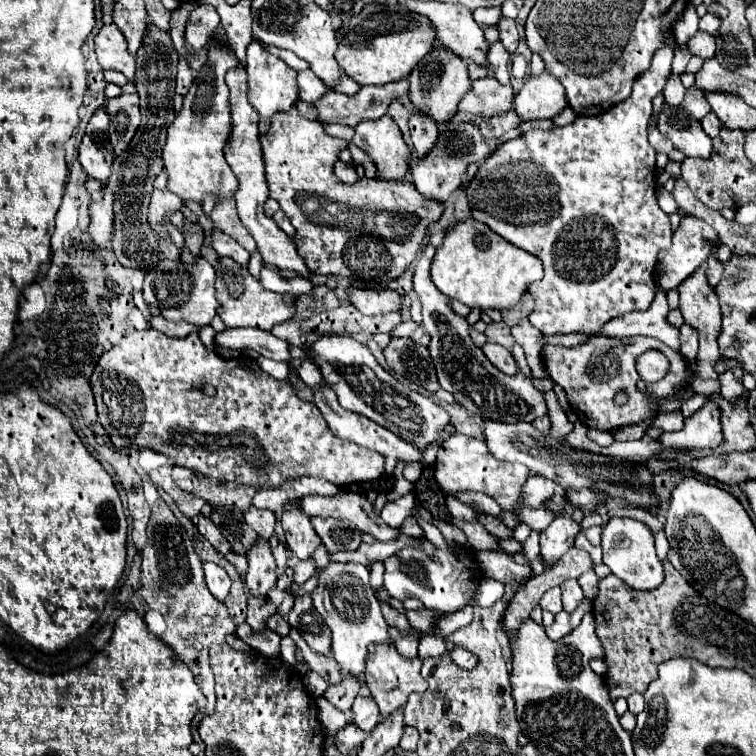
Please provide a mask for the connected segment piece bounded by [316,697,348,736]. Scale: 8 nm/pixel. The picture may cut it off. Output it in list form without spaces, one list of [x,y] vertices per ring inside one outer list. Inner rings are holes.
[[[318,699],[316,701],[316,707],[318,707],[318,715],[320,715],[320,723],[324,725],[326,729],[326,735],[335,736],[340,729],[344,729],[348,725],[348,719],[346,719],[346,713],[336,709],[334,705],[330,705],[326,699]]]

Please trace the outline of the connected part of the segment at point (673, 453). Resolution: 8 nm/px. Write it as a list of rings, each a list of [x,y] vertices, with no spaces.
[[[708,401],[702,409],[698,409],[692,417],[684,421],[684,429],[676,433],[662,433],[658,437],[662,451],[658,457],[668,463],[676,463],[686,451],[692,449],[716,449],[724,443],[720,423],[720,409]]]

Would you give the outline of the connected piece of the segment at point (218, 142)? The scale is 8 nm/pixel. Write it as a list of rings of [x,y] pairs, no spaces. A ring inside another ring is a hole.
[[[212,45],[208,51],[206,65],[198,71],[194,85],[184,97],[184,107],[176,115],[168,129],[168,141],[164,145],[162,161],[168,173],[166,189],[184,201],[202,203],[206,195],[214,195],[216,201],[234,197],[238,189],[238,179],[226,163],[224,147],[232,133],[228,87],[224,75],[236,65],[236,59],[226,51],[226,47]]]

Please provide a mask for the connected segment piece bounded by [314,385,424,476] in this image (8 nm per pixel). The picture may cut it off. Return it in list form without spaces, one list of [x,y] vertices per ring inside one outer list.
[[[324,385],[320,391],[314,391],[314,403],[316,407],[320,409],[320,413],[324,415],[330,431],[338,437],[338,439],[344,439],[344,441],[352,441],[364,449],[372,449],[372,451],[378,451],[385,459],[385,474],[390,476],[393,474],[394,469],[398,463],[422,463],[422,457],[424,457],[424,451],[418,449],[416,445],[404,441],[402,437],[394,435],[392,431],[376,425],[374,421],[358,415],[358,413],[352,413],[352,411],[346,411],[338,405],[336,397],[334,397],[334,391],[330,391],[328,385]]]

